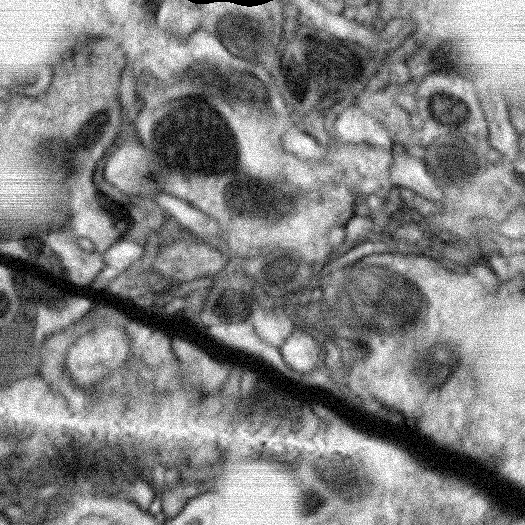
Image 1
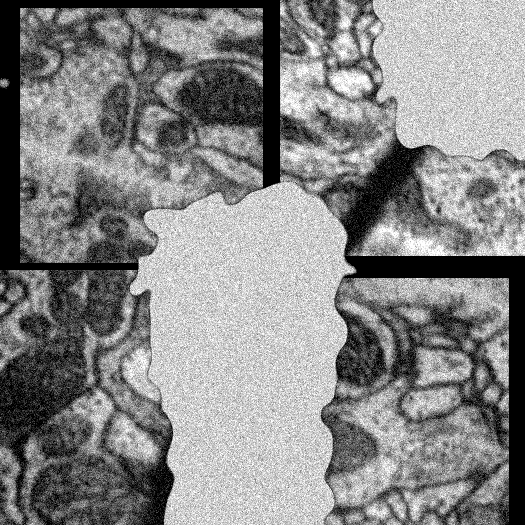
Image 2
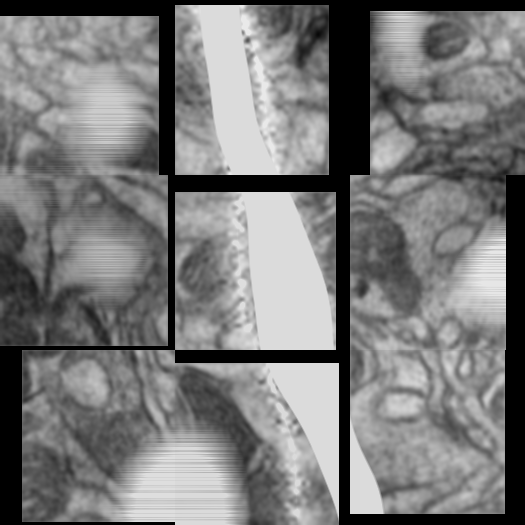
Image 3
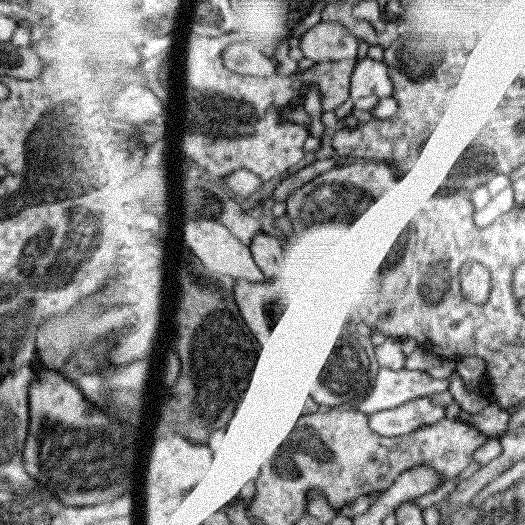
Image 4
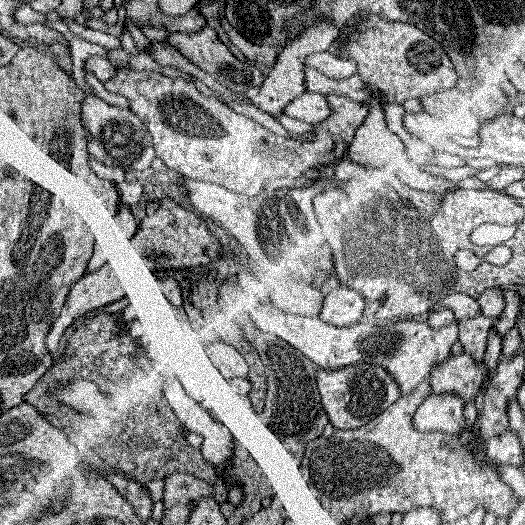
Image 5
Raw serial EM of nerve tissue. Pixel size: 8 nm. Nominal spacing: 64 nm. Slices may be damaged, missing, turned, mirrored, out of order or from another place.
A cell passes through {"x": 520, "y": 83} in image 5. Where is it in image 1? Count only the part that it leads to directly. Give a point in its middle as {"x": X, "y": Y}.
{"x": 524, "y": 124}

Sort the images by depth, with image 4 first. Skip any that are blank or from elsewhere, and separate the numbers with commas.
4, 1, 2, 3, 5

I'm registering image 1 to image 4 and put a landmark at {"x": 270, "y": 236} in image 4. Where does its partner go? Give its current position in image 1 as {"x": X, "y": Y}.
{"x": 302, "y": 329}

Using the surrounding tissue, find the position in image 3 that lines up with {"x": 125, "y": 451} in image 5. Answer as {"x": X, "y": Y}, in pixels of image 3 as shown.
{"x": 116, "y": 456}

